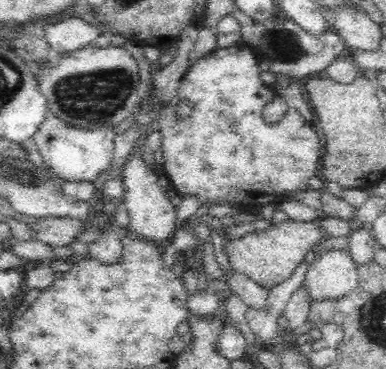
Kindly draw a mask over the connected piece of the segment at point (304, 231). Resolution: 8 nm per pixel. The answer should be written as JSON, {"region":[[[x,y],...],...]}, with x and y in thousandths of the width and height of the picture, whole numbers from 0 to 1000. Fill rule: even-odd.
{"region":[[[746,593],[718,610],[702,607],[679,626],[642,629],[624,645],[580,645],[578,664],[604,732],[637,743],[663,770],[702,783],[751,753],[806,669],[839,645],[842,634],[821,602]]]}

